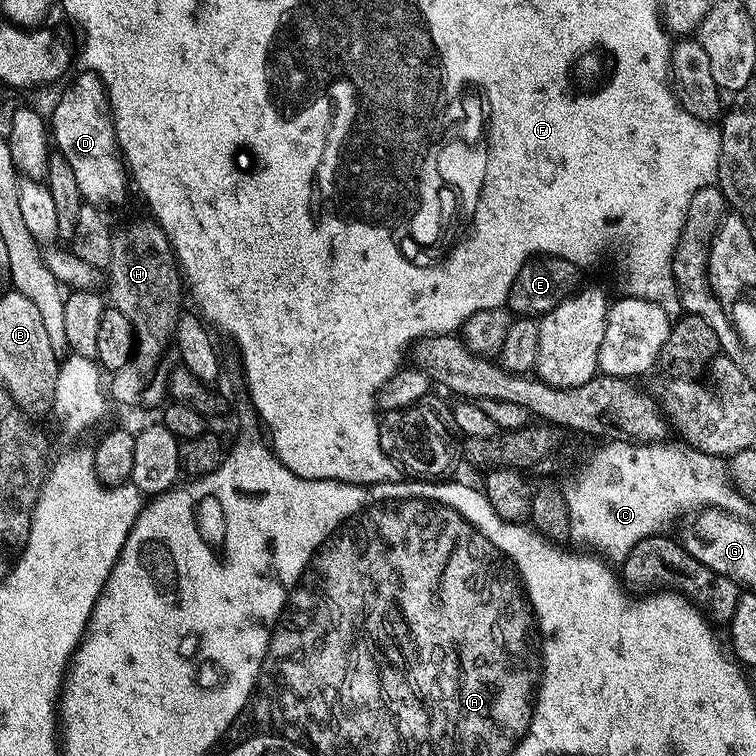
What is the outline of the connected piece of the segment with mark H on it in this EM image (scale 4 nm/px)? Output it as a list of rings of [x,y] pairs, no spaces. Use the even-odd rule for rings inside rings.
[[[147,219],[128,220],[112,228],[112,260],[106,269],[107,295],[111,307],[126,314],[134,337],[132,357],[126,366],[122,366],[122,370],[110,376],[111,399],[128,408],[148,408],[156,403],[159,405],[165,399],[168,378],[178,364],[176,327],[182,315],[182,273],[172,243],[162,226],[155,219]]]

